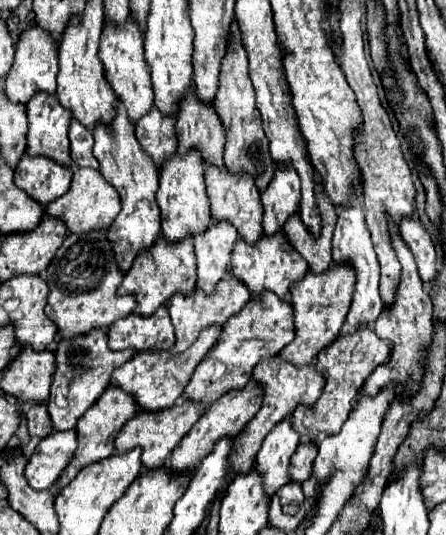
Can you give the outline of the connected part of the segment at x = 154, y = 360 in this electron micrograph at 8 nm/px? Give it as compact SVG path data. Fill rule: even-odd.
M207 326L197 336L197 342L193 342L193 346L189 346L189 350L185 350L181 354L173 354L171 350L149 350L149 354L135 354L131 360L127 360L123 366L119 366L113 372L111 384L115 384L115 386L123 388L125 392L133 394L137 404L143 410L153 410L155 412L155 410L169 408L185 392L185 386L189 384L195 366L215 346L217 338L221 336L221 330L223 330L223 326Z

